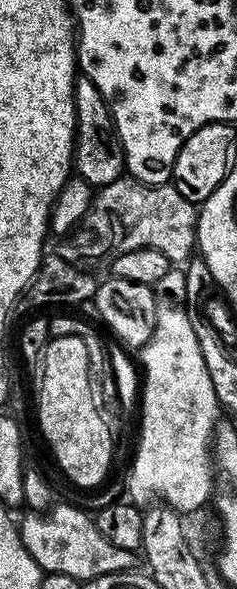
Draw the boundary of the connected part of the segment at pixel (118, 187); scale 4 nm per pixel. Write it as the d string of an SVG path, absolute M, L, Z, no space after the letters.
M122 177L111 181L111 185L96 188L87 213L76 227L60 240L55 247L56 254L61 255L66 262L80 269L95 269L101 262L112 260L114 255L131 253L131 249L159 249L163 257L167 257L170 265L181 265L194 254L197 245L198 204L187 201L183 193L174 187L172 182L151 185L140 183L132 177Z

